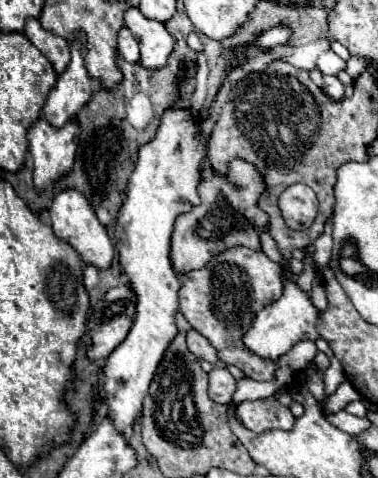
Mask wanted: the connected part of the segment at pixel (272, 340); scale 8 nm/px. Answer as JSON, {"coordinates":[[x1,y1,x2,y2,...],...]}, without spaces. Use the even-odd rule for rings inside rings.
{"coordinates":[[283,274,283,296,275,302,271,302,269,306,265,306,253,326,249,328,249,332,243,336,243,342,247,344,249,350,253,350,257,356,261,358,279,358,283,354,287,354,297,342,301,340,315,340,319,338,315,322,319,318,319,310,315,308,315,304,311,302,309,294,303,292,297,282,289,280]]}

